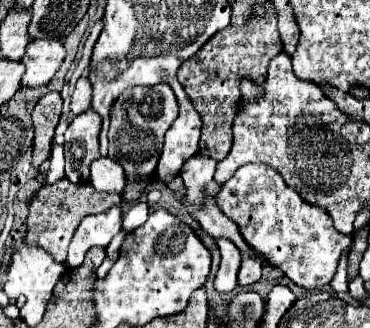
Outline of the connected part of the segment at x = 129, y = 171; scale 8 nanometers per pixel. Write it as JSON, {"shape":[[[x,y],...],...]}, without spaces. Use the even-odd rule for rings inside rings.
{"shape":[[[159,83],[159,85],[153,85],[153,87],[125,89],[115,99],[115,103],[111,107],[109,157],[115,159],[115,161],[119,159],[127,177],[129,175],[153,175],[153,171],[157,167],[157,161],[159,161],[159,153],[163,149],[163,135],[171,127],[171,123],[177,119],[177,115],[179,115],[177,99],[175,99],[169,85]],[[123,127],[129,127],[129,131],[123,129]],[[119,133],[125,135],[131,141],[127,145],[127,149],[123,149],[123,145],[119,143]]]}

